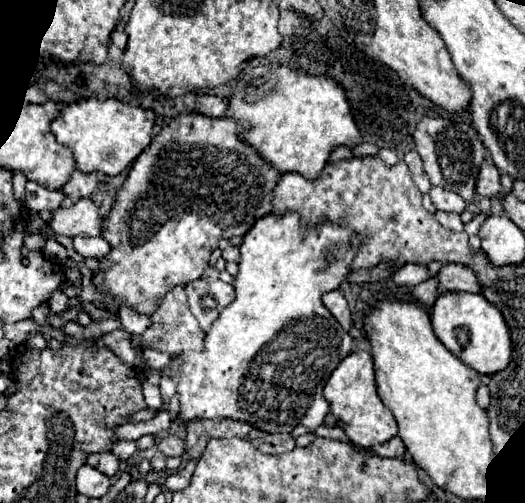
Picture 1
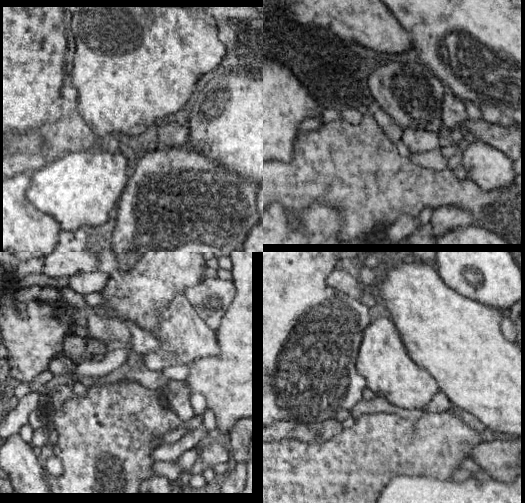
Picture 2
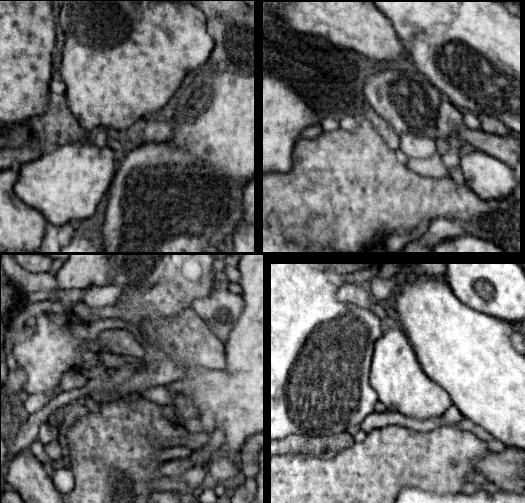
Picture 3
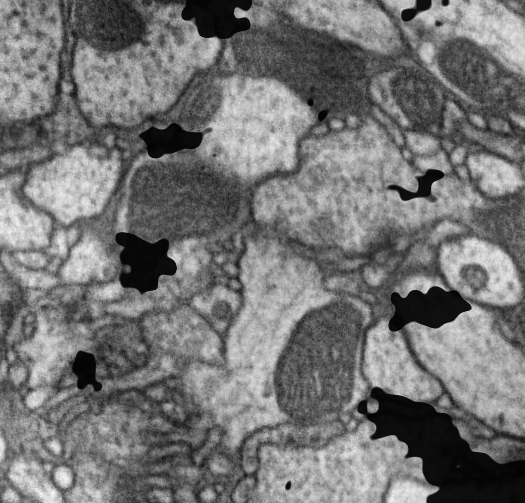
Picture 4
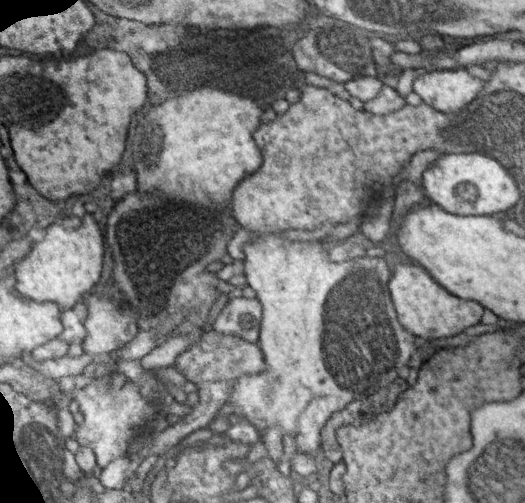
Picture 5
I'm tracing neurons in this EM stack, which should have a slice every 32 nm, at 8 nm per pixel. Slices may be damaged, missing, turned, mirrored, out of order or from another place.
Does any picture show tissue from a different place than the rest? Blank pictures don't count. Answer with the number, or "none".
none

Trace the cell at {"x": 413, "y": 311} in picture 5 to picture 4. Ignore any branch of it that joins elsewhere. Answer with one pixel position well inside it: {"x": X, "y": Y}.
{"x": 393, "y": 373}

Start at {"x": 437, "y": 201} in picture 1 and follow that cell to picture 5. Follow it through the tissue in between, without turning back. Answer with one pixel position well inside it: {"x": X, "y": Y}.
{"x": 366, "y": 87}

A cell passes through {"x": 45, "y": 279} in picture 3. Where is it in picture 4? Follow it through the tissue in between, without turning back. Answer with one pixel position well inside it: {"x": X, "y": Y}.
{"x": 27, "y": 279}

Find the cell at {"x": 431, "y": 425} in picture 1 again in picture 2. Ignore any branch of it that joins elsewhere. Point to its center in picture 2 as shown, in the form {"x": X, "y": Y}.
{"x": 460, "y": 343}

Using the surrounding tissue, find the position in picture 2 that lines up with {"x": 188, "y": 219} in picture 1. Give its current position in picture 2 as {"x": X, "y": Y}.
{"x": 185, "y": 247}

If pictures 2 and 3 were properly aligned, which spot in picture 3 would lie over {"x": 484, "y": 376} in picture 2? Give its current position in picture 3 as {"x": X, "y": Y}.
{"x": 496, "y": 389}

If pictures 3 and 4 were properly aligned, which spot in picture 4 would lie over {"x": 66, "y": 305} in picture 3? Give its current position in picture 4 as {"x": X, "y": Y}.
{"x": 66, "y": 302}

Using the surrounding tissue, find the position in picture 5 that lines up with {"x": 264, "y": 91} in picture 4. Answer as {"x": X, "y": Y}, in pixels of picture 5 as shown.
{"x": 201, "y": 103}

